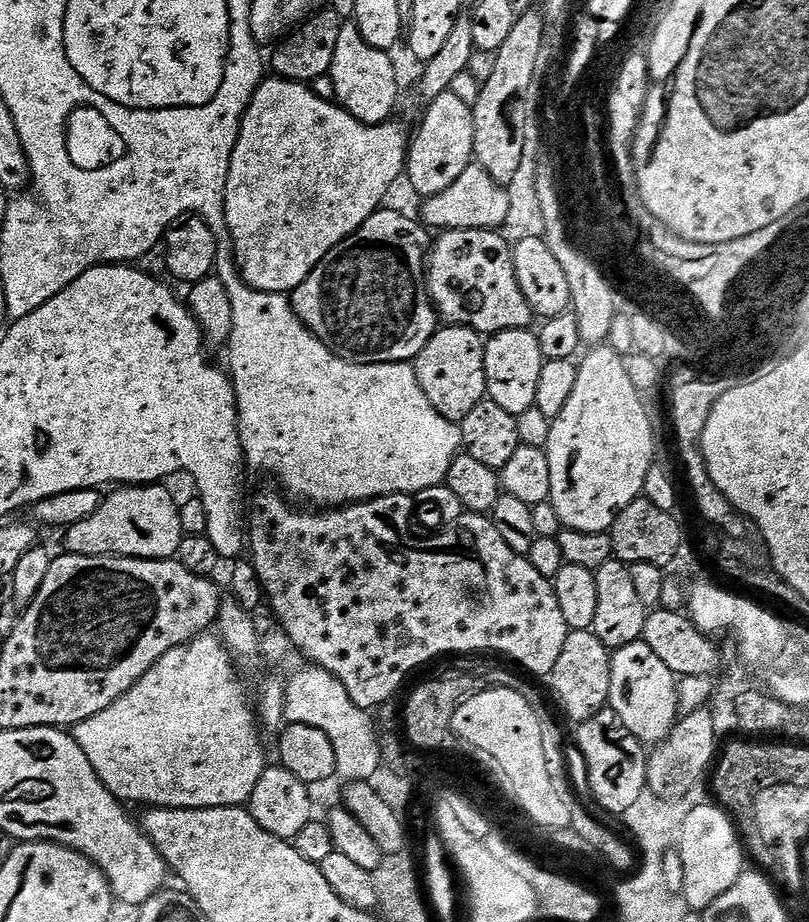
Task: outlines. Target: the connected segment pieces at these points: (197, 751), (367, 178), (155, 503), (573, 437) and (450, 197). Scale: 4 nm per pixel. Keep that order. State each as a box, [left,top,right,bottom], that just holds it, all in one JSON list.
[[72,635,268,809],[224,78,410,294],[66,483,185,560],[547,346,656,532],[422,162,510,231]]

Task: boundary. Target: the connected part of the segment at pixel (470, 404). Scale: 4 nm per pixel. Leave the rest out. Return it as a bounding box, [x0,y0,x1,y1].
[414,326,488,421]

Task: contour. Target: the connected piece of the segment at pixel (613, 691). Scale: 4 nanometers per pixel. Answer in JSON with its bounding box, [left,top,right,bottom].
[608,639,681,746]

